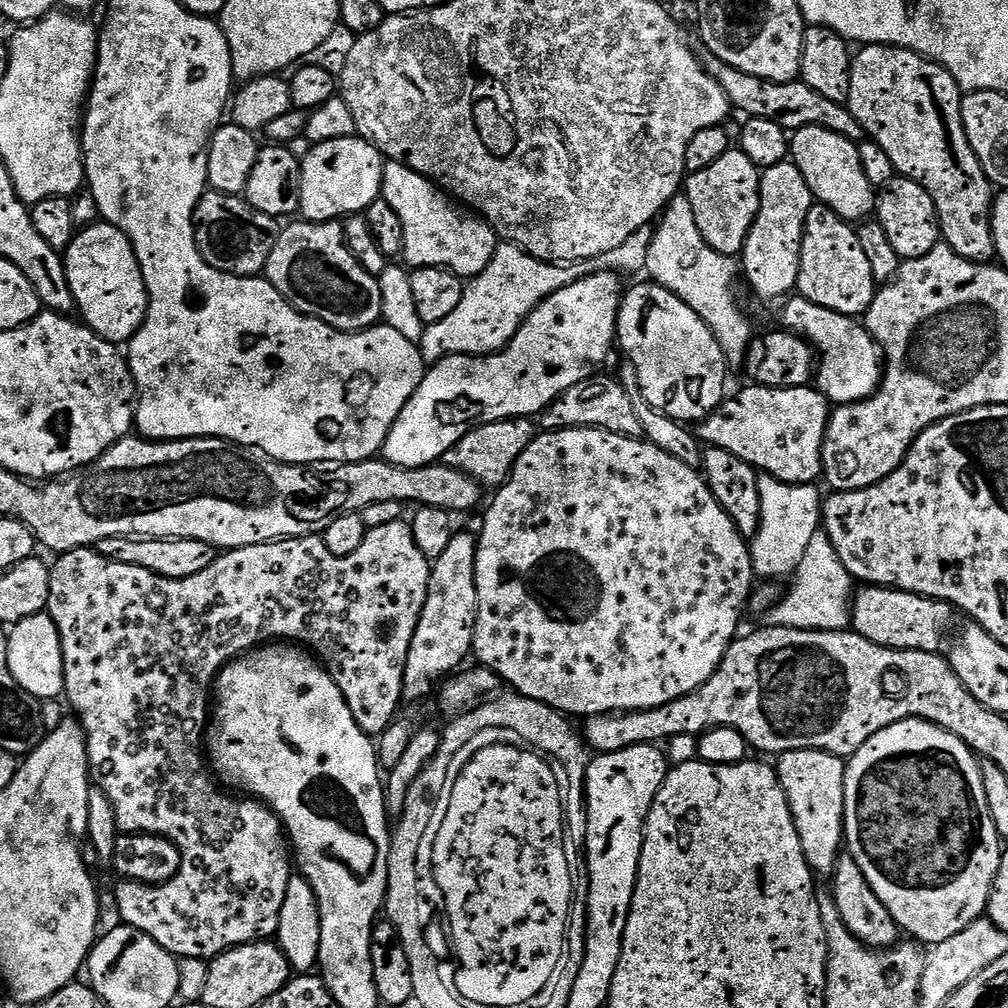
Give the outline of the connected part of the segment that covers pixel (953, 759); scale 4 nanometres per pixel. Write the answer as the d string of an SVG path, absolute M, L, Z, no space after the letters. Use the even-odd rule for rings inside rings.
M903 720L894 726L886 726L886 730L878 730L878 734L870 738L870 742L866 742L854 755L847 757L844 770L844 839L847 855L852 856L858 866L862 866L866 882L870 882L874 894L878 894L882 906L890 910L896 927L901 933L908 935L909 932L913 941L924 946L941 944L946 942L946 938L954 938L958 930L966 930L966 926L987 913L988 899L1000 865L1002 837L994 826L994 818L990 818L990 806L986 806L986 786L982 784L977 753L945 728L939 728L929 720Z

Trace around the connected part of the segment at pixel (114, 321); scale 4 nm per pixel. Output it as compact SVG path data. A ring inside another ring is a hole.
M107 222L79 229L63 258L79 319L103 340L117 346L127 345L144 324L148 313L148 291L136 251L124 231Z

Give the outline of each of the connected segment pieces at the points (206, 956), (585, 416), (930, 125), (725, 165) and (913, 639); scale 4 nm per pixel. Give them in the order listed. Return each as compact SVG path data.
M399 519L386 526L367 529L365 540L349 557L335 557L334 554L330 554L319 535L285 538L273 540L270 544L234 548L217 555L213 564L206 566L206 570L202 570L202 574L194 574L190 578L181 580L171 580L154 574L150 570L142 570L142 566L126 566L122 562L107 560L96 551L95 547L75 548L69 552L62 552L55 557L55 560L56 565L53 563L50 568L50 598L46 614L54 622L62 642L63 695L68 696L69 706L77 712L73 713L84 725L84 732L88 735L88 764L91 775L98 787L110 798L116 814L116 827L121 833L150 832L153 836L166 836L176 843L176 848L180 851L178 874L174 874L174 878L170 878L164 884L120 882L116 888L116 908L124 919L121 921L127 927L137 928L142 934L154 938L154 942L158 942L162 950L166 950L177 958L211 961L212 957L221 956L227 948L237 948L240 944L254 944L257 940L275 937L282 902L286 902L288 879L294 874L293 865L290 863L290 844L286 839L283 824L267 804L255 798L235 800L234 797L227 796L223 792L225 789L214 779L206 763L206 729L210 723L210 693L213 691L220 671L231 660L235 660L237 656L265 642L276 642L281 639L279 636L285 636L288 639L285 641L299 642L301 645L309 644L304 646L315 653L320 663L334 678L338 690L342 690L342 698L346 698L346 706L350 706L350 714L354 722L358 722L363 732L376 738L380 737L392 725L393 720L397 719L399 712L396 711L400 706L402 707L403 670L406 669L411 639L414 638L415 628L419 624L420 612L427 594L430 561L422 554L422 550L418 550L412 537L411 523Z
M603 374L578 382L578 386L570 386L570 390L566 390L544 409L538 424L545 432L558 432L562 428L601 428L614 434L637 438L644 434L642 422L638 420L638 414L634 414L634 402L630 402L630 394L626 394L619 379L612 377L611 380Z
M869 44L861 47L855 53L852 62L852 73L850 74L850 98L846 106L854 114L854 118L858 118L858 122L863 126L865 137L874 141L878 146L882 146L882 150L886 150L886 155L890 157L890 162L894 162L897 173L901 177L918 182L918 186L922 186L922 190L926 190L926 194L930 194L930 198L934 198L934 206L940 219L940 235L943 243L949 244L957 254L970 262L987 264L997 259L996 243L994 242L994 234L992 233L994 185L991 184L988 180L988 175L982 170L982 166L978 162L978 158L966 138L966 130L962 126L961 99L962 93L956 79L942 65L928 60L925 56L919 56L916 52L911 52L905 48L892 48L889 44Z
M730 150L722 154L718 162L706 166L706 170L698 170L687 177L686 194L694 210L694 222L698 222L702 238L706 238L718 254L736 258L743 253L744 243L760 209L761 175L761 169L756 168L744 152Z
M860 586L855 589L852 601L852 624L855 631L878 646L897 648L903 652L939 653L940 647L944 643L947 645L953 635L952 615L954 609L945 600L931 600L897 588Z

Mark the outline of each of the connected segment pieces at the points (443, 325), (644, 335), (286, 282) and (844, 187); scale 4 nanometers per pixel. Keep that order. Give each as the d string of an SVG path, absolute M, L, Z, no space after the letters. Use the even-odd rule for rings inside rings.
M649 226L642 230L634 230L622 246L610 250L595 260L581 260L547 264L544 260L526 254L517 244L507 242L497 247L494 258L477 276L467 281L462 302L458 302L455 310L442 318L442 322L434 322L424 329L424 336L418 341L422 358L426 362L443 360L446 356L490 356L493 352L508 347L516 337L521 324L543 300L550 298L558 290L568 284L580 280L591 272L641 272L646 269L646 258L650 254L650 242L654 242L655 227Z
M647 283L629 287L621 299L620 316L616 320L618 348L628 355L625 356L627 363L634 366L640 389L650 406L681 422L702 422L726 399L724 387L728 384L730 365L706 322L702 322L702 318L698 318L698 314L694 314L686 302L682 302L661 284Z
M299 222L281 227L278 242L274 242L274 250L270 253L270 262L265 266L263 275L302 314L310 318L318 318L339 332L364 332L374 328L382 320L382 290L377 277L371 276L366 269L350 254L348 243L344 240L344 225L340 222L314 224Z
M818 126L795 129L790 136L790 160L806 178L806 186L819 203L834 210L849 222L864 222L875 213L878 203L877 189L862 170L862 158L857 141L847 140Z

